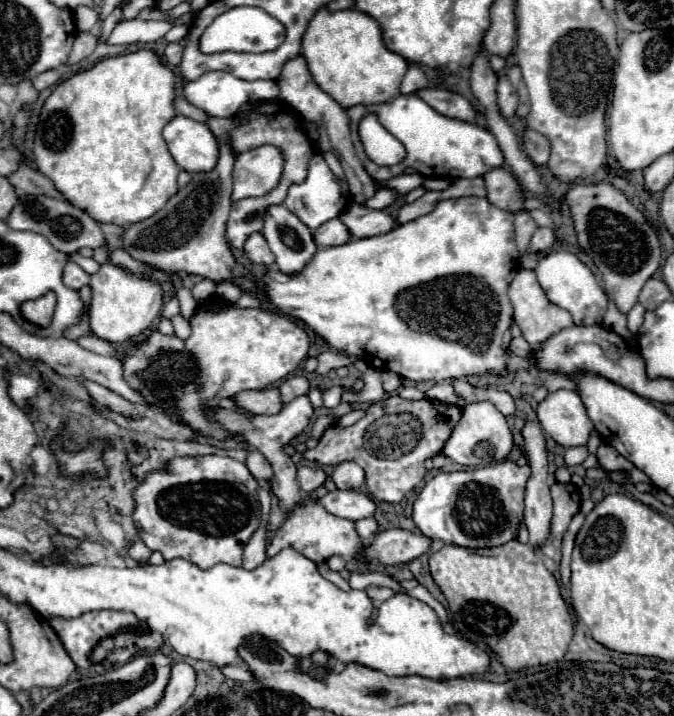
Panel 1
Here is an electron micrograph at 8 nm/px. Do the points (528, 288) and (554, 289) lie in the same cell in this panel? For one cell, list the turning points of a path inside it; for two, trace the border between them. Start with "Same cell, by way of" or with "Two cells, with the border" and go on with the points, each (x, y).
Two cells, with the border (534, 270), (537, 281), (543, 288), (547, 299), (561, 307), (561, 309), (569, 311), (573, 316), (576, 326)

